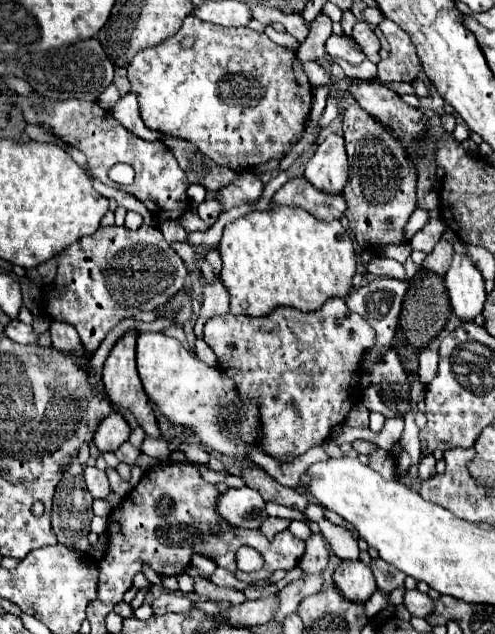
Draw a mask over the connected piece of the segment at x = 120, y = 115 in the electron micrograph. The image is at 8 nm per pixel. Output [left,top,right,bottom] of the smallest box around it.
[111,93,163,141]

